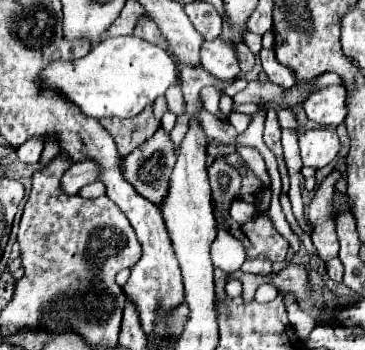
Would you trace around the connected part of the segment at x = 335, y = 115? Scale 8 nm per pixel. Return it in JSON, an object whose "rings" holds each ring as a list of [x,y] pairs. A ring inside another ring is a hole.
{"rings":[[[342,85],[320,87],[306,97],[302,107],[318,125],[340,125],[346,117],[346,89]]]}

